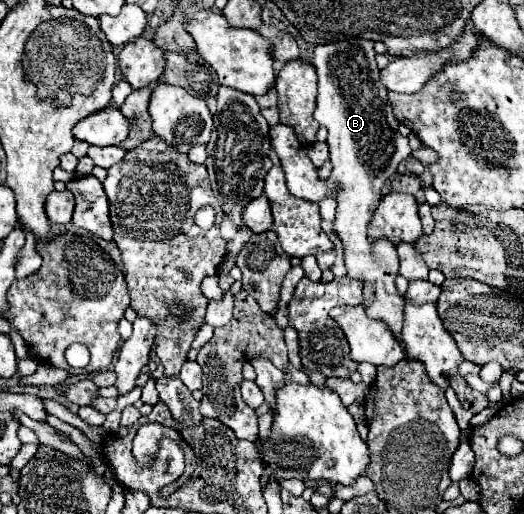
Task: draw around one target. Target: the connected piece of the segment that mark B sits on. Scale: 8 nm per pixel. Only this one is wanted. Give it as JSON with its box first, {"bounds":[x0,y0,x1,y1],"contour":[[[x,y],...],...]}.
{"bounds":[313,38,411,342],"contour":[[[351,38],[351,40],[343,40],[343,42],[335,42],[335,44],[317,46],[315,56],[313,56],[313,66],[317,70],[317,84],[319,84],[317,108],[315,108],[313,118],[329,130],[327,144],[329,144],[333,170],[331,170],[331,176],[327,178],[327,188],[333,190],[337,196],[337,216],[333,222],[333,232],[337,232],[339,240],[343,242],[347,276],[363,282],[365,300],[361,304],[365,306],[367,316],[373,320],[385,322],[387,328],[393,332],[393,336],[399,342],[403,342],[401,328],[403,328],[405,300],[395,288],[395,278],[397,278],[397,270],[399,270],[397,250],[393,248],[393,244],[389,244],[389,240],[381,240],[381,244],[377,244],[377,248],[369,248],[367,228],[369,228],[369,220],[381,200],[381,188],[395,176],[397,166],[405,158],[409,158],[411,148],[409,148],[407,138],[401,136],[397,130],[399,122],[393,116],[393,108],[391,108],[389,96],[387,96],[389,90],[379,80],[379,68],[375,64],[375,50],[373,50],[371,40]]]}

